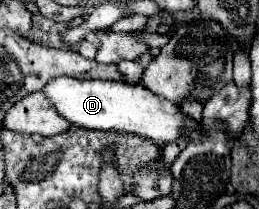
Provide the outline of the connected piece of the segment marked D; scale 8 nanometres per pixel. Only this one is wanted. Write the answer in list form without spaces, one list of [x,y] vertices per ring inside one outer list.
[[[56,77],[42,91],[62,117],[86,129],[114,129],[120,133],[134,133],[140,137],[148,137],[158,143],[172,143],[176,139],[186,139],[186,143],[190,143],[204,139],[200,121],[184,117],[178,105],[172,105],[172,101],[164,97],[156,97],[142,85],[128,85],[124,81],[102,81],[102,79],[80,81],[72,77]]]

